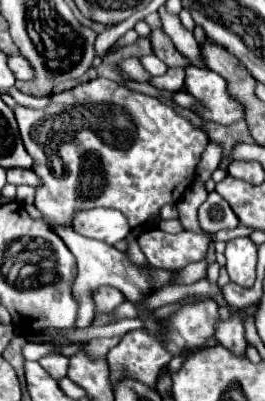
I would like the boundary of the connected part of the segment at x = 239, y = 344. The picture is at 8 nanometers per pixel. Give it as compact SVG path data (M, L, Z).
M231 316L229 320L221 320L217 324L217 340L223 348L227 348L231 354L245 358L247 352L247 338L243 330L243 322L237 316Z

